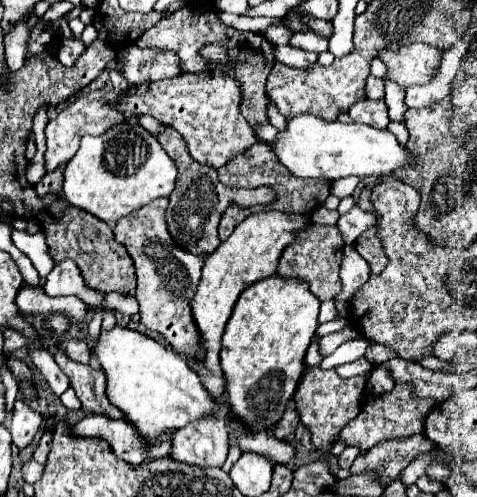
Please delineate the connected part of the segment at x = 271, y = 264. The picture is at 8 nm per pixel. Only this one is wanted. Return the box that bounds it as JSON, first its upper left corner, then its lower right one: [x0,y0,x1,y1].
[188,210,310,400]

